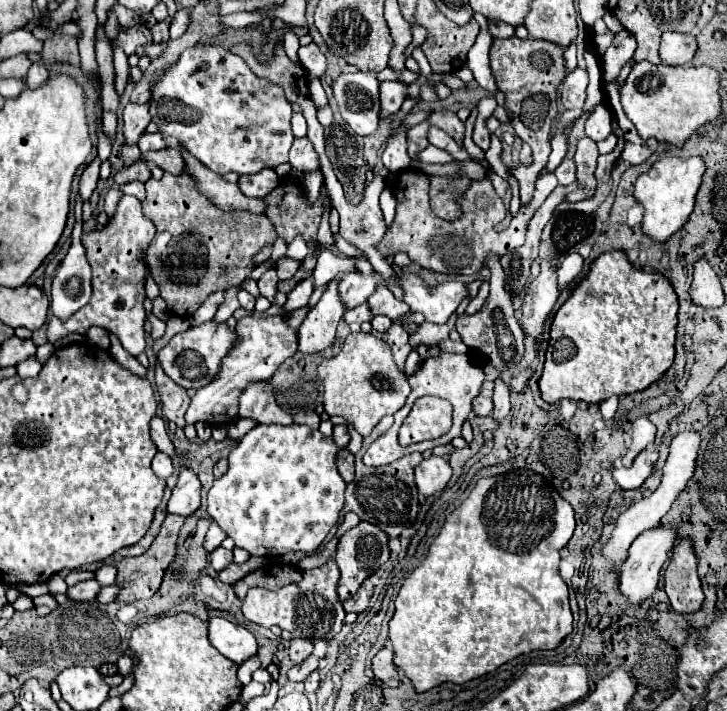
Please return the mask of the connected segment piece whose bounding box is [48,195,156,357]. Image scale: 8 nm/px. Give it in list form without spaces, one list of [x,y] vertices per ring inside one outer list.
[[[124,195],[116,207],[116,213],[110,217],[110,221],[104,225],[102,231],[88,231],[82,233],[82,245],[86,249],[86,259],[92,267],[92,299],[88,305],[84,305],[78,313],[74,313],[68,321],[52,319],[48,325],[48,341],[56,343],[60,337],[66,337],[68,333],[80,333],[84,335],[90,327],[102,327],[110,333],[114,333],[122,347],[130,355],[140,355],[146,347],[144,341],[144,323],[146,323],[146,311],[144,311],[144,283],[148,277],[148,265],[144,261],[144,253],[150,247],[150,241],[154,239],[156,227],[154,223],[144,215],[142,203],[136,197]]]

